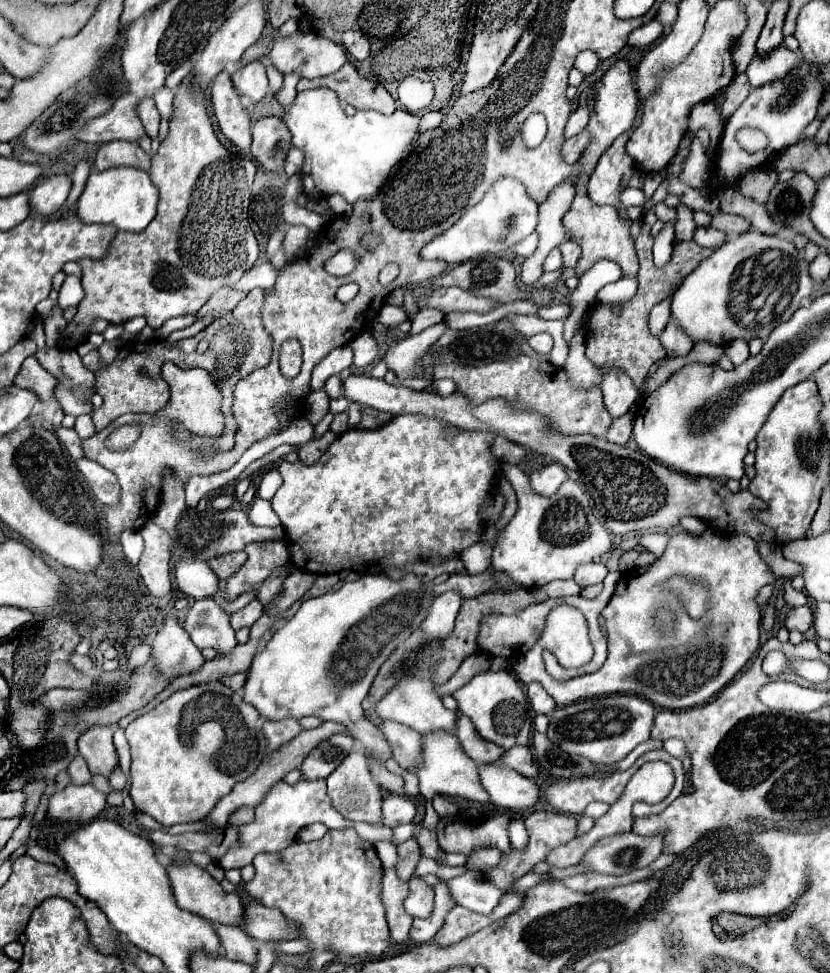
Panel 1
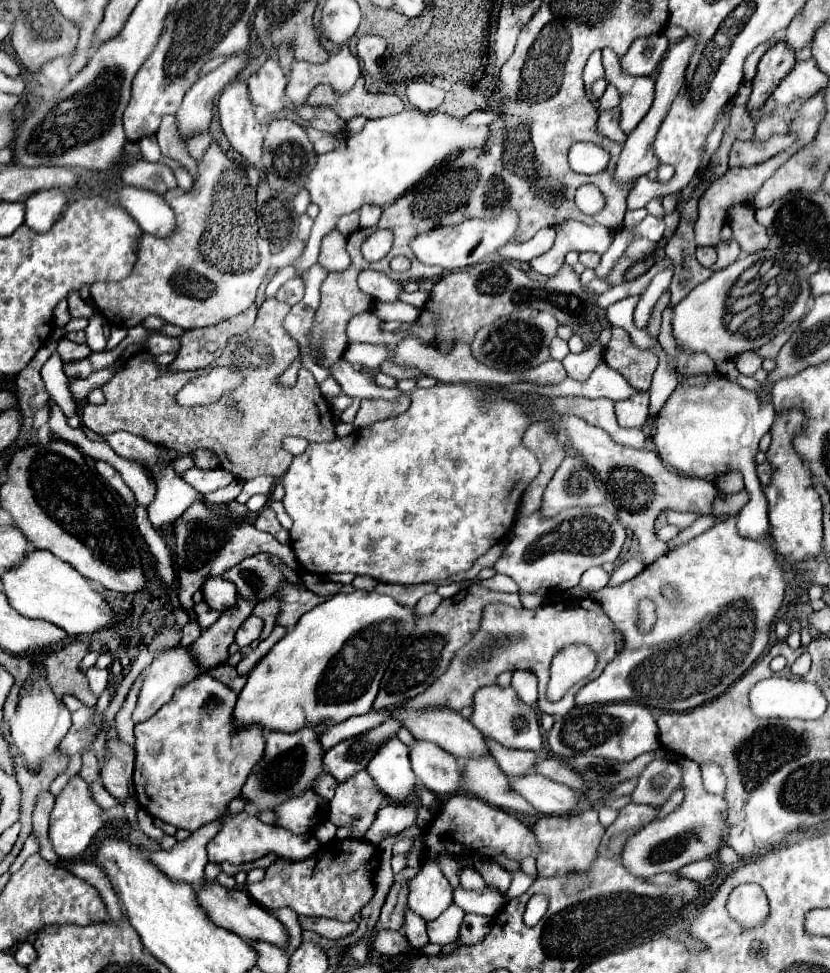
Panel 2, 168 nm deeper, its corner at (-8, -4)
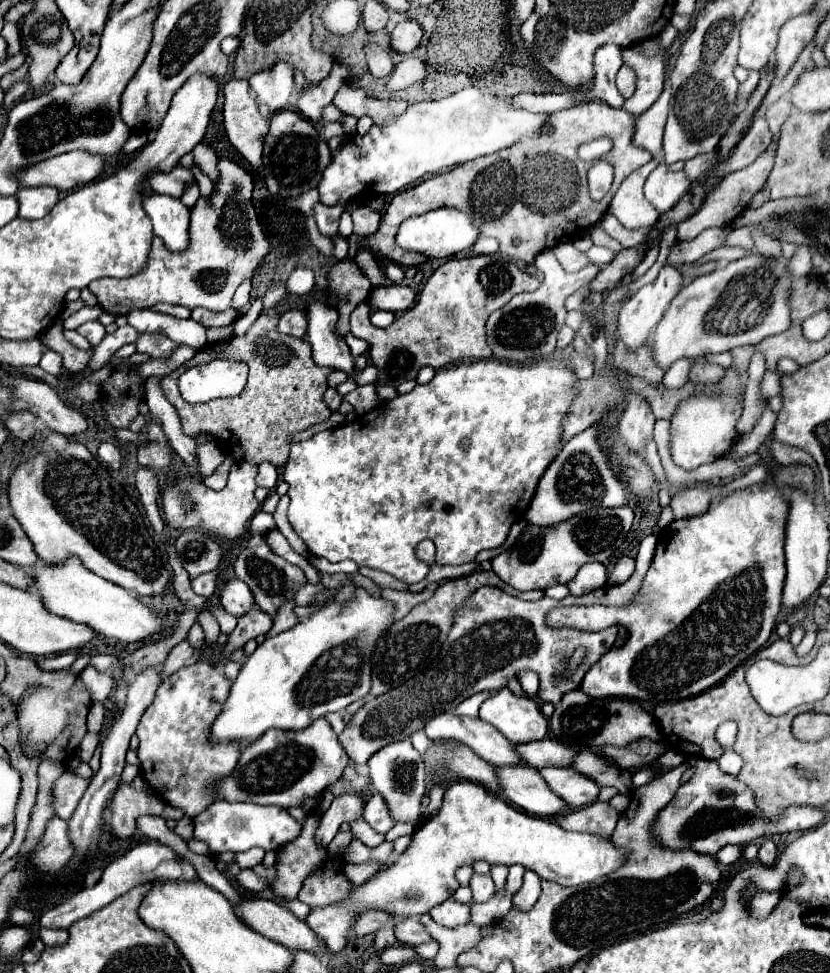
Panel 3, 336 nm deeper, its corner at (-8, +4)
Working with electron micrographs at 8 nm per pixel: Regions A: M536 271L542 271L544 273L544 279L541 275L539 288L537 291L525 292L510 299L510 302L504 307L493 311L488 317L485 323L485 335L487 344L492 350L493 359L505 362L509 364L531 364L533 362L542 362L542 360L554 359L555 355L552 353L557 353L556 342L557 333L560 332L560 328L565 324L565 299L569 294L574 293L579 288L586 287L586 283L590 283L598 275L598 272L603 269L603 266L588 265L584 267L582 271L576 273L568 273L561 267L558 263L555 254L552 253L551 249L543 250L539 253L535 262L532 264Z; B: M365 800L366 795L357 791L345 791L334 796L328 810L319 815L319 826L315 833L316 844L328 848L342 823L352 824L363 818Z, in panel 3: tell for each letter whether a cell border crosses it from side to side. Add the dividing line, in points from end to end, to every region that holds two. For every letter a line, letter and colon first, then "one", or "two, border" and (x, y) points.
A: one
B: one

